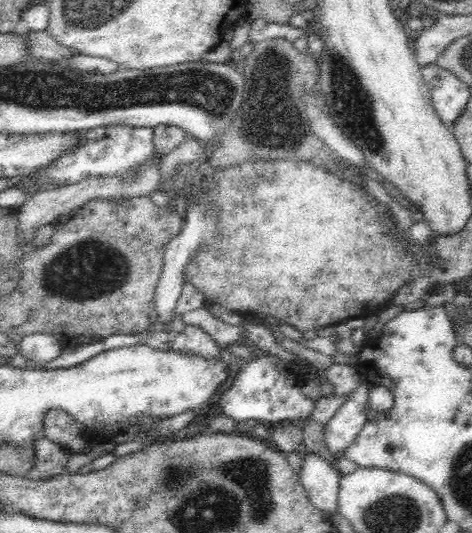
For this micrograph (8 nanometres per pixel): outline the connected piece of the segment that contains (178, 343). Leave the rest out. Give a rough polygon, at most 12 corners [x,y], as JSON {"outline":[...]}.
{"outline":[[187,325],[169,350],[218,357],[223,347],[201,327]]}

